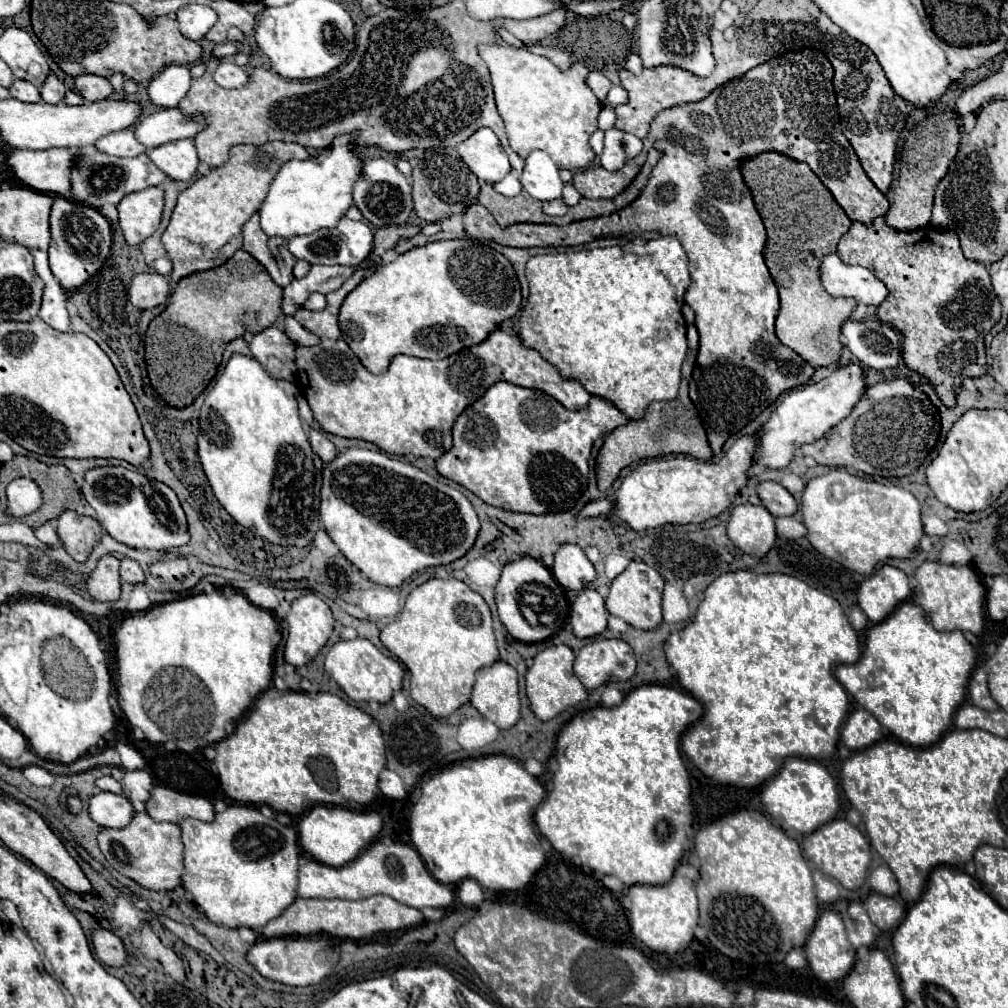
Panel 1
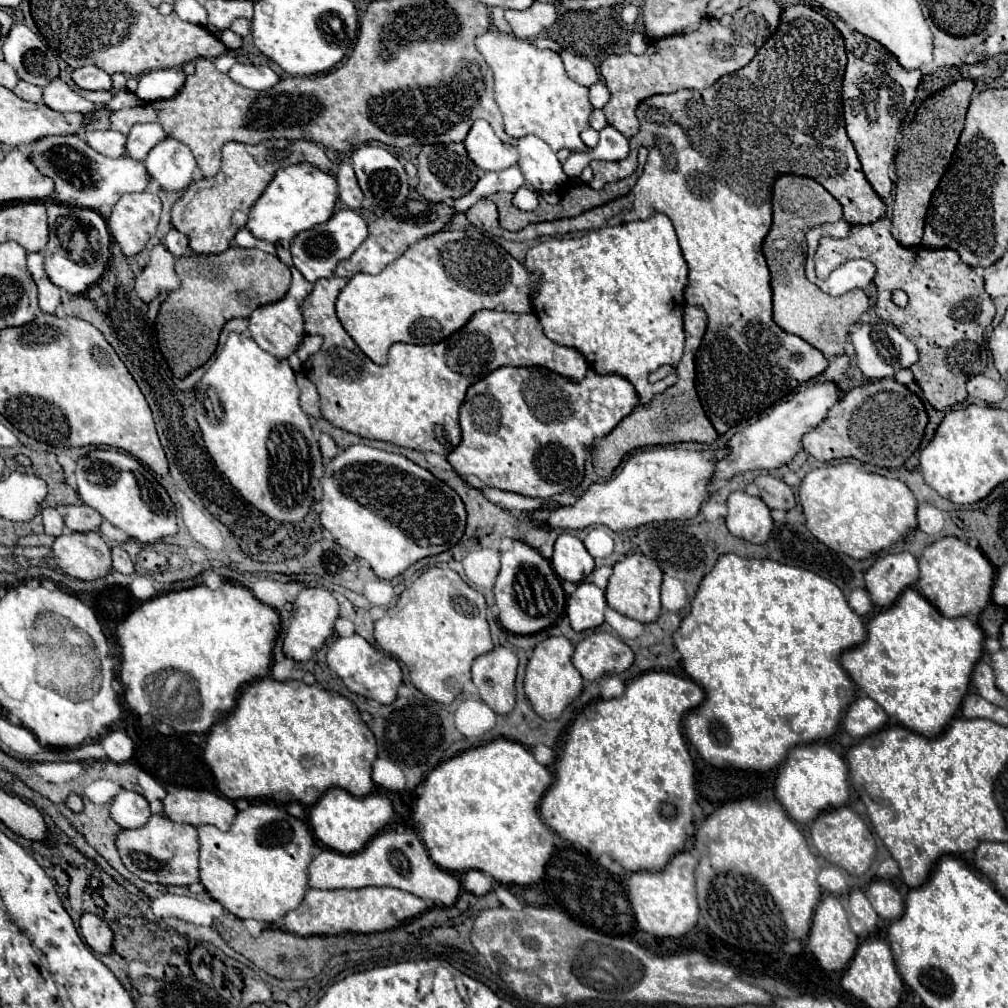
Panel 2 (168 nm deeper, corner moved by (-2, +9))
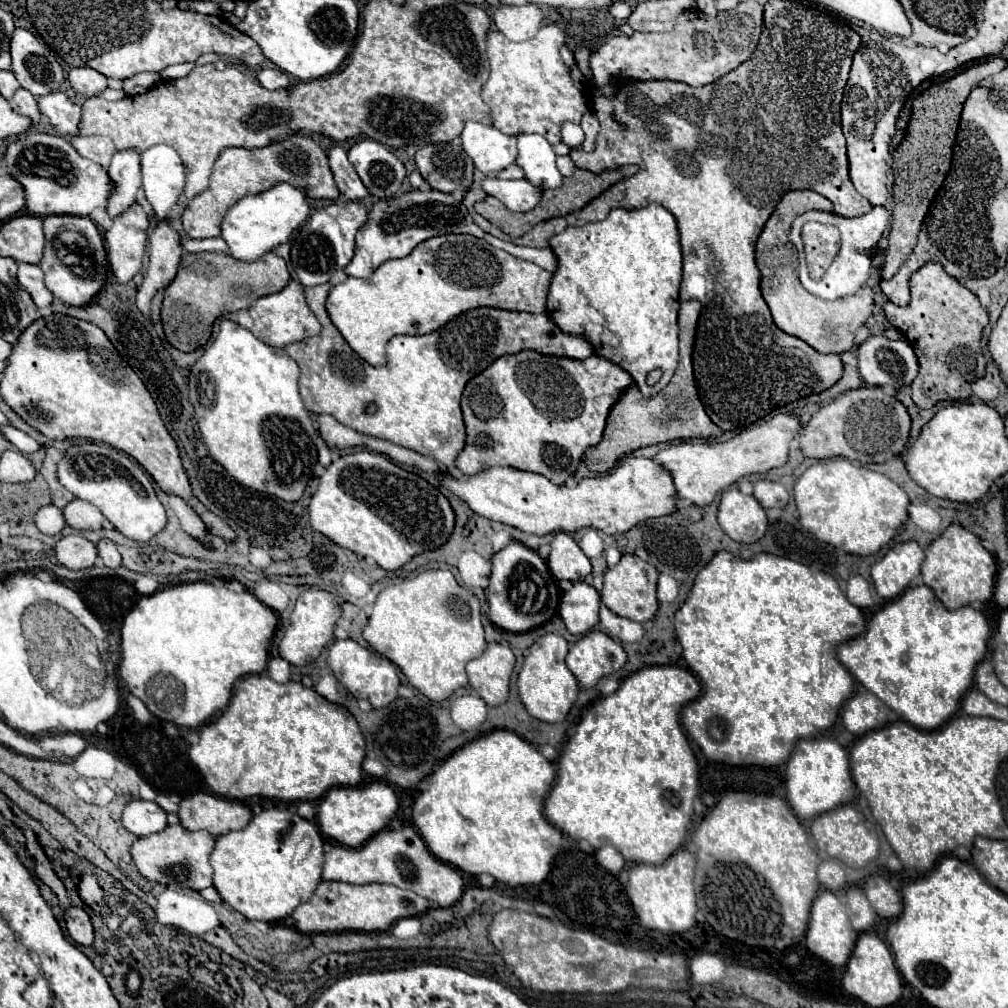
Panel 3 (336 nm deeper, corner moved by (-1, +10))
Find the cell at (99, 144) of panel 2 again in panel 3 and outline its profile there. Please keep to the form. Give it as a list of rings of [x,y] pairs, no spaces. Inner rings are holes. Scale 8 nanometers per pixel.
[[[74,136],[74,140],[70,140],[70,144],[74,146],[74,150],[100,164],[102,168],[108,168],[110,166],[110,158],[114,154],[114,144],[110,142],[110,138],[106,136]]]

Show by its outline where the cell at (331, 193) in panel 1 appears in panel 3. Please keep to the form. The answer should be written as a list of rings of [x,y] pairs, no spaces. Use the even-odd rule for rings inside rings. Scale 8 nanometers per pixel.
[[[278,184],[262,194],[246,196],[236,202],[220,224],[220,238],[228,246],[228,256],[238,258],[242,262],[254,262],[262,258],[268,250],[284,244],[290,234],[308,218],[310,208],[306,204],[304,190],[298,190],[290,184]]]

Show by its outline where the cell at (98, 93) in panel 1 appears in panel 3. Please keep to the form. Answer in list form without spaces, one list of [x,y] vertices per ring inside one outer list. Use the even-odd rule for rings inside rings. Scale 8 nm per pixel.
[[[72,68],[68,74],[68,80],[74,88],[74,92],[82,96],[96,96],[106,88],[106,76],[92,68]]]

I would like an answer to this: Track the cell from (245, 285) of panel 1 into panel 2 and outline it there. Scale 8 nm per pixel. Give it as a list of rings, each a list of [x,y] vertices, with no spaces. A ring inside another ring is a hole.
[[[229,247],[219,255],[189,253],[175,261],[181,287],[161,303],[155,329],[159,349],[177,379],[203,367],[217,349],[223,325],[235,317],[249,317],[255,309],[283,299],[291,285],[291,273],[275,255],[261,249]],[[233,285],[233,287],[221,287]]]

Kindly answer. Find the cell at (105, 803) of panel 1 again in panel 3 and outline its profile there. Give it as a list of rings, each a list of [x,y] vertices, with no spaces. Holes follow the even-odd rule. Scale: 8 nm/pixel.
[[[132,800],[122,814],[122,824],[136,836],[148,836],[162,832],[166,824],[166,812],[156,802],[146,800]]]

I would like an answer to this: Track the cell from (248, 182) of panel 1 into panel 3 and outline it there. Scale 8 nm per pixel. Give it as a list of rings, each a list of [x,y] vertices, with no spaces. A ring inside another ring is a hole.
[[[292,134],[288,140],[260,150],[226,148],[214,164],[208,190],[188,202],[182,214],[182,228],[190,238],[214,238],[218,236],[218,224],[230,206],[248,194],[260,194],[280,182],[288,182],[294,188],[306,190],[306,196],[312,200],[336,200],[340,196],[324,150],[310,136]]]

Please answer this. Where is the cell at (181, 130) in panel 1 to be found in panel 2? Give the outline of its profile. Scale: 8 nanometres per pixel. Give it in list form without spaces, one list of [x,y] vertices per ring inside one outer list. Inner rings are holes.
[[[137,123],[127,135],[127,155],[143,161],[147,153],[167,137],[161,123]]]

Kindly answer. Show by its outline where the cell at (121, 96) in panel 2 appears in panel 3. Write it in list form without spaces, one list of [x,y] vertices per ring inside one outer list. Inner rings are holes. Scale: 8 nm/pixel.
[[[58,90],[58,92],[52,92],[52,94],[40,96],[38,108],[48,118],[50,126],[56,130],[56,134],[74,136],[78,132],[82,108],[78,104],[74,104],[64,92]]]

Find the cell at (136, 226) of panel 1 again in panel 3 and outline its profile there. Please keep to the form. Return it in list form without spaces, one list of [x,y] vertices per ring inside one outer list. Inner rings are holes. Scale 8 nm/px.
[[[134,204],[130,210],[120,214],[112,228],[104,234],[108,260],[120,284],[130,282],[140,272],[148,224],[148,214]]]

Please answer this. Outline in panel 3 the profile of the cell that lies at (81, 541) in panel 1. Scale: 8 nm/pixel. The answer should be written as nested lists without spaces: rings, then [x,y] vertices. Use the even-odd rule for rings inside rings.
[[[72,500],[70,504],[66,504],[66,508],[62,510],[66,524],[72,526],[74,530],[100,530],[104,516],[102,512],[92,506],[86,500]]]

